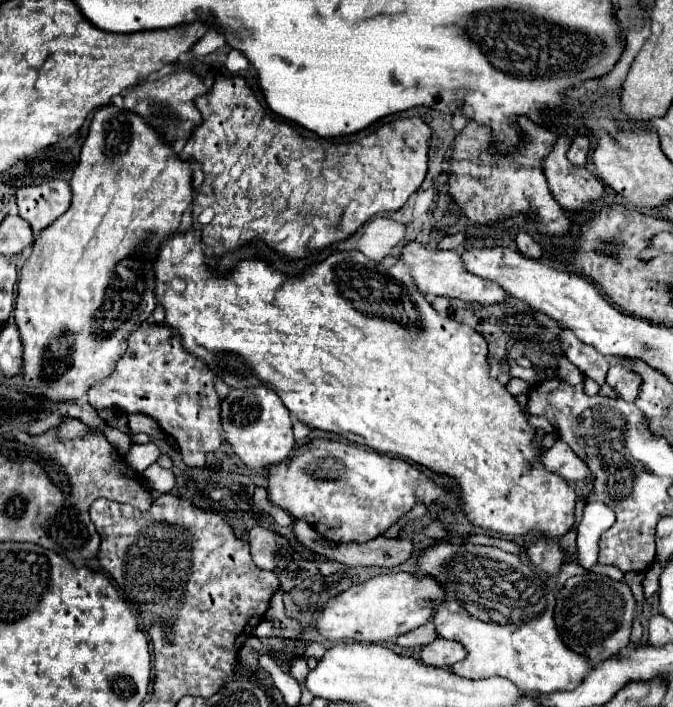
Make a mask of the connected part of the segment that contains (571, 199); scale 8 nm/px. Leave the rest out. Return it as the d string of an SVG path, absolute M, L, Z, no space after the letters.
M566 134L558 136L554 150L544 160L544 174L548 178L550 192L560 208L568 212L582 212L604 196L606 186L588 168L572 166L566 158L568 148L570 138Z

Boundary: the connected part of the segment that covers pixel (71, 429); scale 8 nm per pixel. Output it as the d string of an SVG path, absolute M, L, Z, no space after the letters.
M66 418L60 426L58 426L58 434L62 438L72 438L72 436L86 436L90 432L90 428L86 424L82 424L80 420L74 418Z

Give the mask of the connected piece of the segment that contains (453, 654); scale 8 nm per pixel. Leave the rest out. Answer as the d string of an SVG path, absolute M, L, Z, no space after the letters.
M436 638L434 642L420 648L420 660L422 664L436 666L436 668L450 668L452 664L460 662L464 658L464 648L452 640Z

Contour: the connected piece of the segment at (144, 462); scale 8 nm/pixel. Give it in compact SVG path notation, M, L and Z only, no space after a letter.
M146 442L146 444L132 444L128 456L124 458L126 464L136 470L136 472L142 472L146 470L150 464L154 464L156 460L160 458L160 448L154 444L154 442Z

